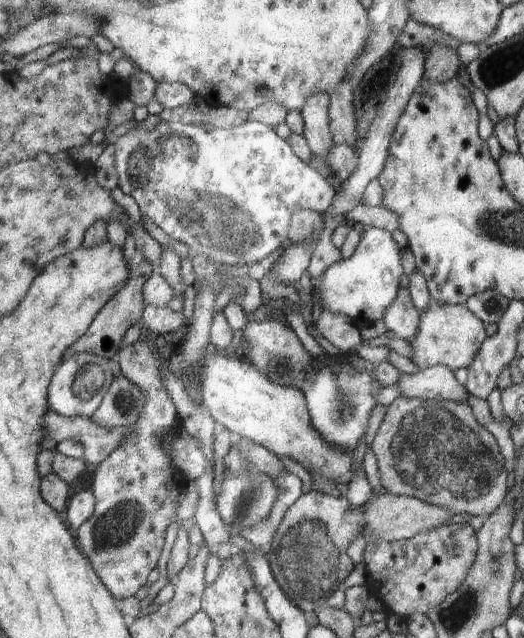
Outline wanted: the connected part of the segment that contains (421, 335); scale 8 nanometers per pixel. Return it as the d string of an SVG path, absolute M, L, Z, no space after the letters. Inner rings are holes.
M431 302L425 313L422 313L416 339L409 341L414 351L411 360L420 368L440 364L454 372L460 367L468 367L486 339L482 322L481 318L478 318L465 304L440 305Z

